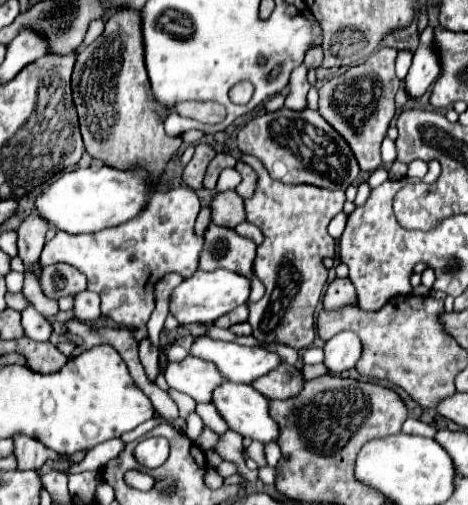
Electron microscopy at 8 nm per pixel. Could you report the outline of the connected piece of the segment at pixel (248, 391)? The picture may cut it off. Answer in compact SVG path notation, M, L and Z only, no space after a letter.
M224 381L224 385L220 385L214 391L214 405L220 411L220 415L226 419L228 427L242 433L244 437L250 437L260 443L278 441L280 429L278 429L278 423L270 417L270 401L266 397L262 397L262 393L258 393L252 385L238 385L238 383Z

